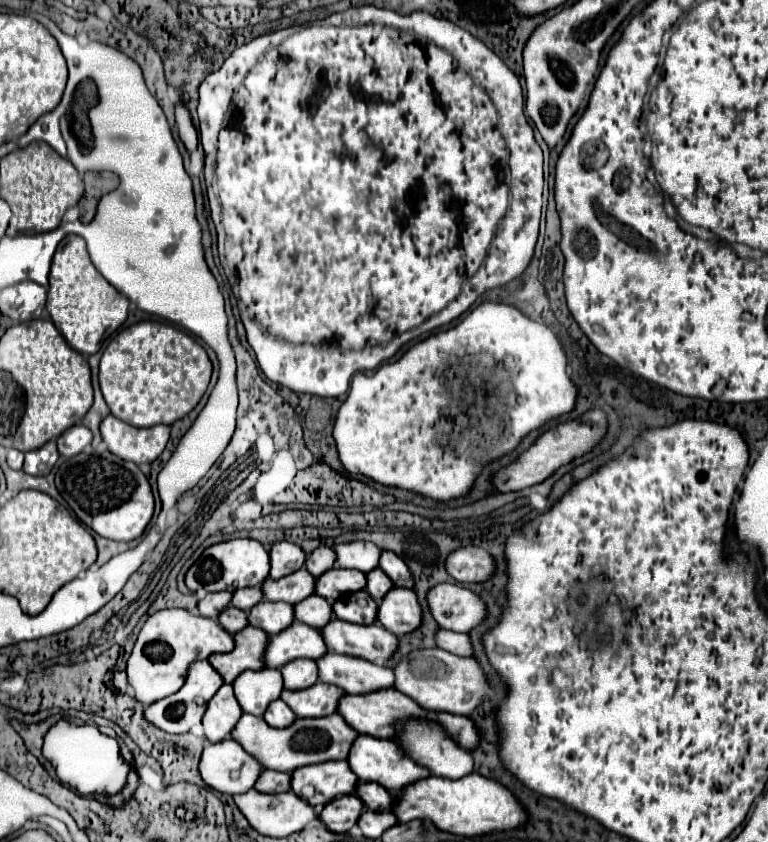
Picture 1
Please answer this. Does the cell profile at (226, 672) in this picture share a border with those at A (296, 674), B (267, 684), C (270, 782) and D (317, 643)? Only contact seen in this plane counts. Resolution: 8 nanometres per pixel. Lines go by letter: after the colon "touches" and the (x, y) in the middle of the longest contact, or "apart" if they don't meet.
A: apart
B: touches (245, 670)
C: apart
D: touches (264, 651)

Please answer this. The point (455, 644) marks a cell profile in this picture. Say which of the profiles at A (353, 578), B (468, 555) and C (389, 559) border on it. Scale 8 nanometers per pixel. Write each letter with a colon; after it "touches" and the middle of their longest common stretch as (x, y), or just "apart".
A: apart
B: apart
C: apart

